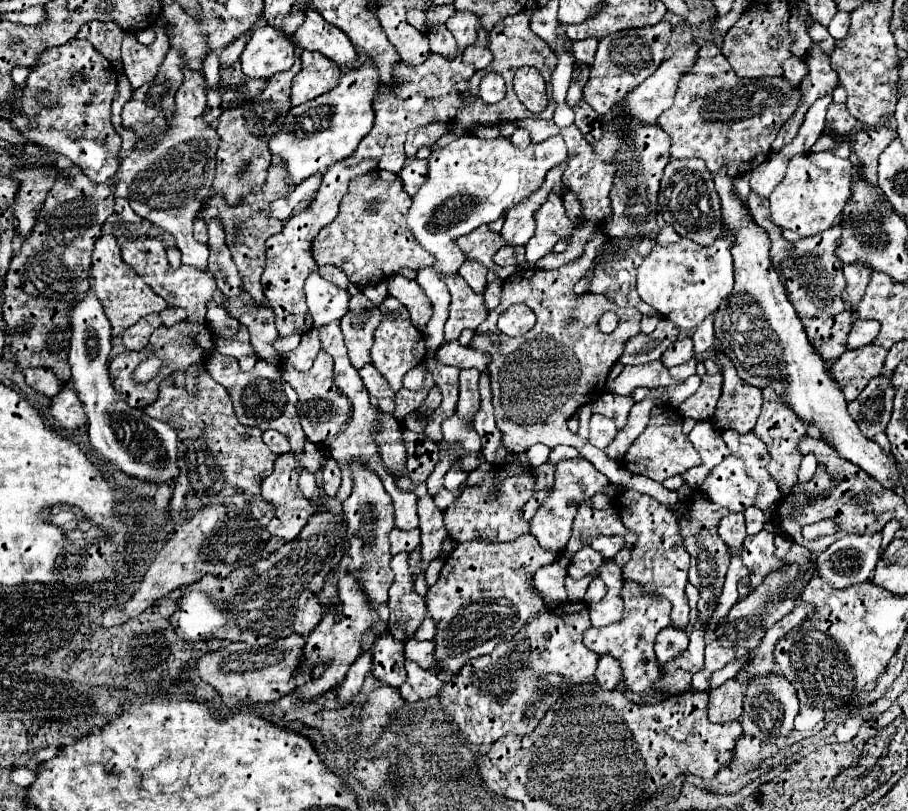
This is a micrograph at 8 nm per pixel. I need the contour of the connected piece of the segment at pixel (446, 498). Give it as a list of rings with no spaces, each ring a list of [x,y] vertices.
[[[444,488],[444,490],[440,490],[440,494],[434,496],[434,502],[438,502],[438,508],[440,508],[440,510],[446,510],[458,496],[460,496],[460,490],[450,492],[450,490]]]

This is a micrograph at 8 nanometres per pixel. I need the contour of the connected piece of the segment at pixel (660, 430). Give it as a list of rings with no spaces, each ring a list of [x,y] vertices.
[[[662,404],[662,406],[654,406],[646,430],[634,440],[622,462],[634,474],[644,474],[656,482],[664,482],[670,476],[682,474],[692,466],[698,466],[700,456],[694,450],[690,438],[682,432],[682,416],[678,414],[678,410],[670,404]]]

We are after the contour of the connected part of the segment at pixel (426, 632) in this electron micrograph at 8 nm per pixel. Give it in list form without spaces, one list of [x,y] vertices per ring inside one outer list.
[[[428,616],[428,618],[422,622],[422,626],[416,630],[414,638],[418,638],[418,640],[432,640],[434,634],[436,634],[436,622]]]

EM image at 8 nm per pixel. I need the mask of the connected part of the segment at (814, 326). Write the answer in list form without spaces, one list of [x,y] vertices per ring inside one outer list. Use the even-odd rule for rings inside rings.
[[[832,226],[830,230],[802,238],[794,242],[792,254],[788,254],[780,262],[780,272],[784,276],[786,294],[796,308],[800,322],[804,324],[806,336],[818,352],[818,356],[830,368],[844,352],[846,352],[846,336],[852,330],[854,310],[842,300],[842,292],[846,288],[846,278],[842,274],[842,262],[836,256],[836,246],[842,236],[842,226]]]

